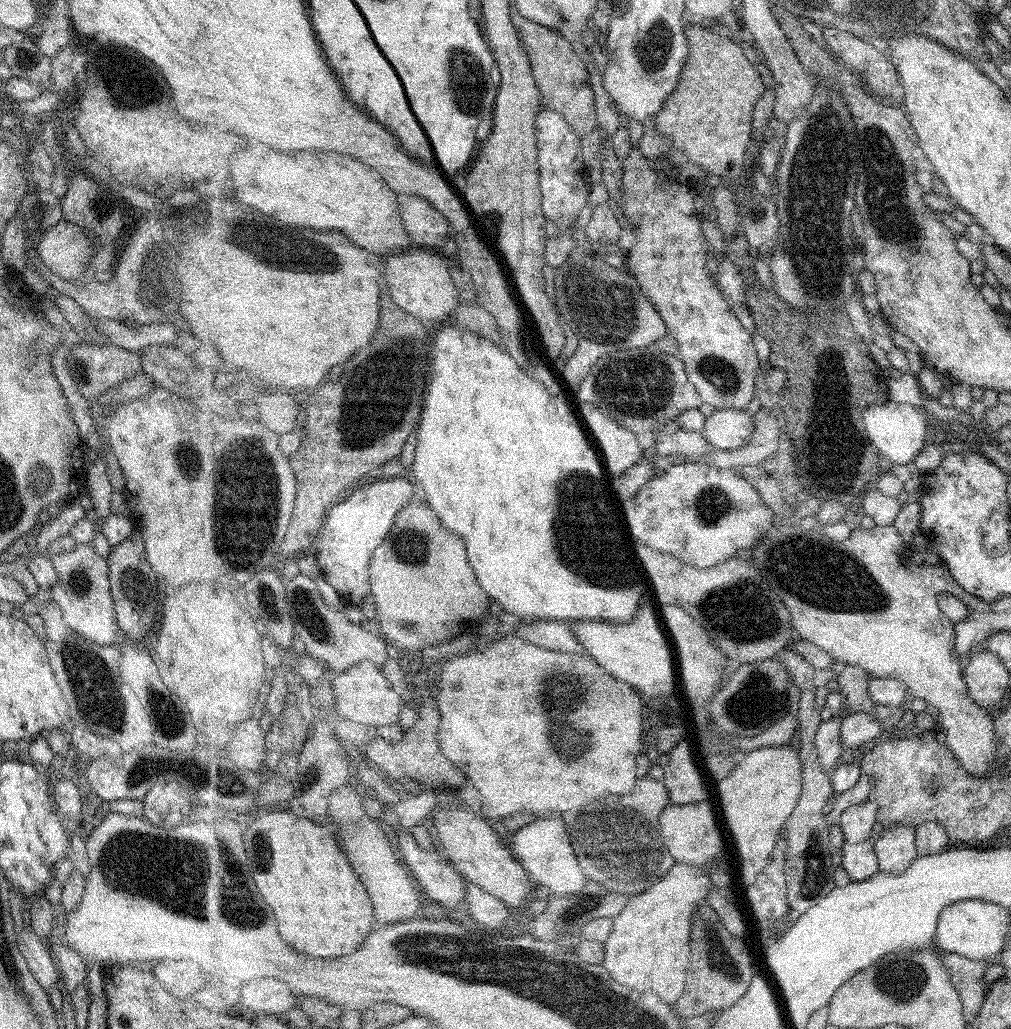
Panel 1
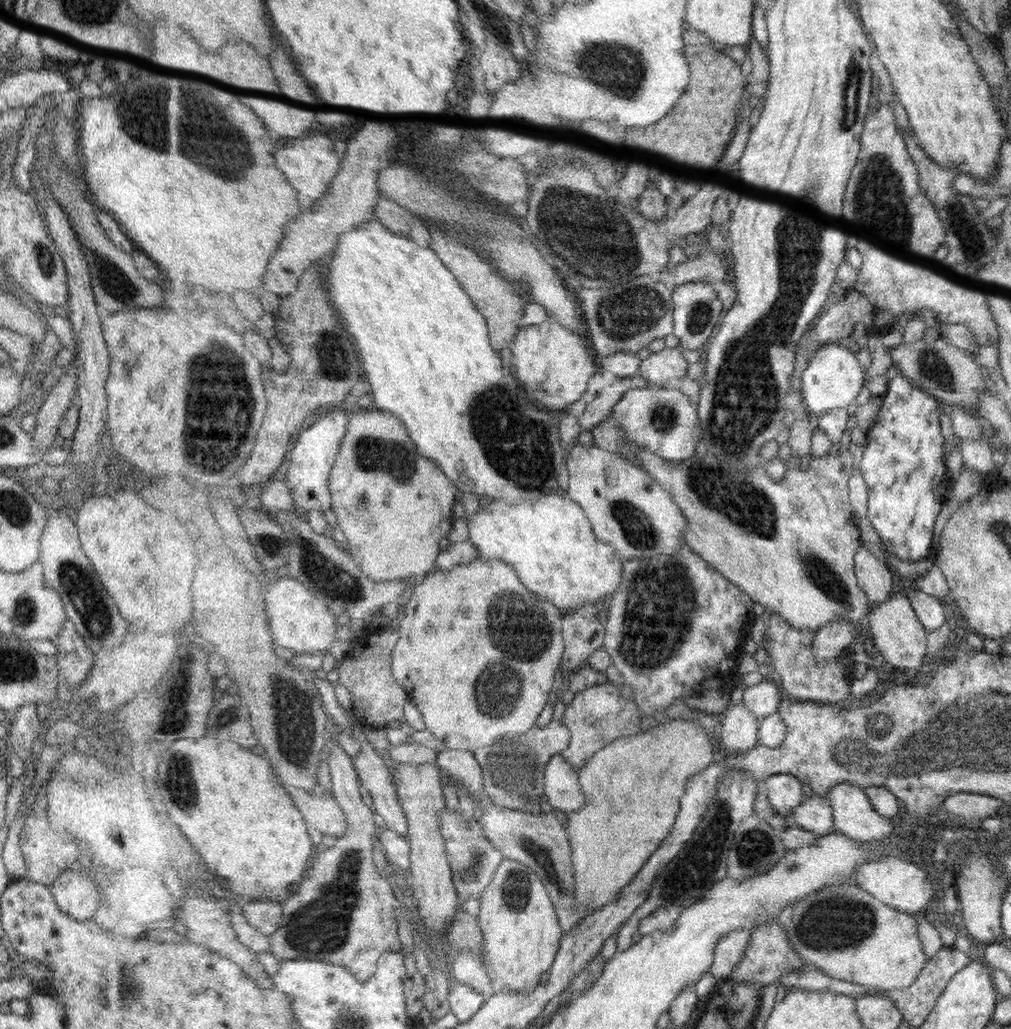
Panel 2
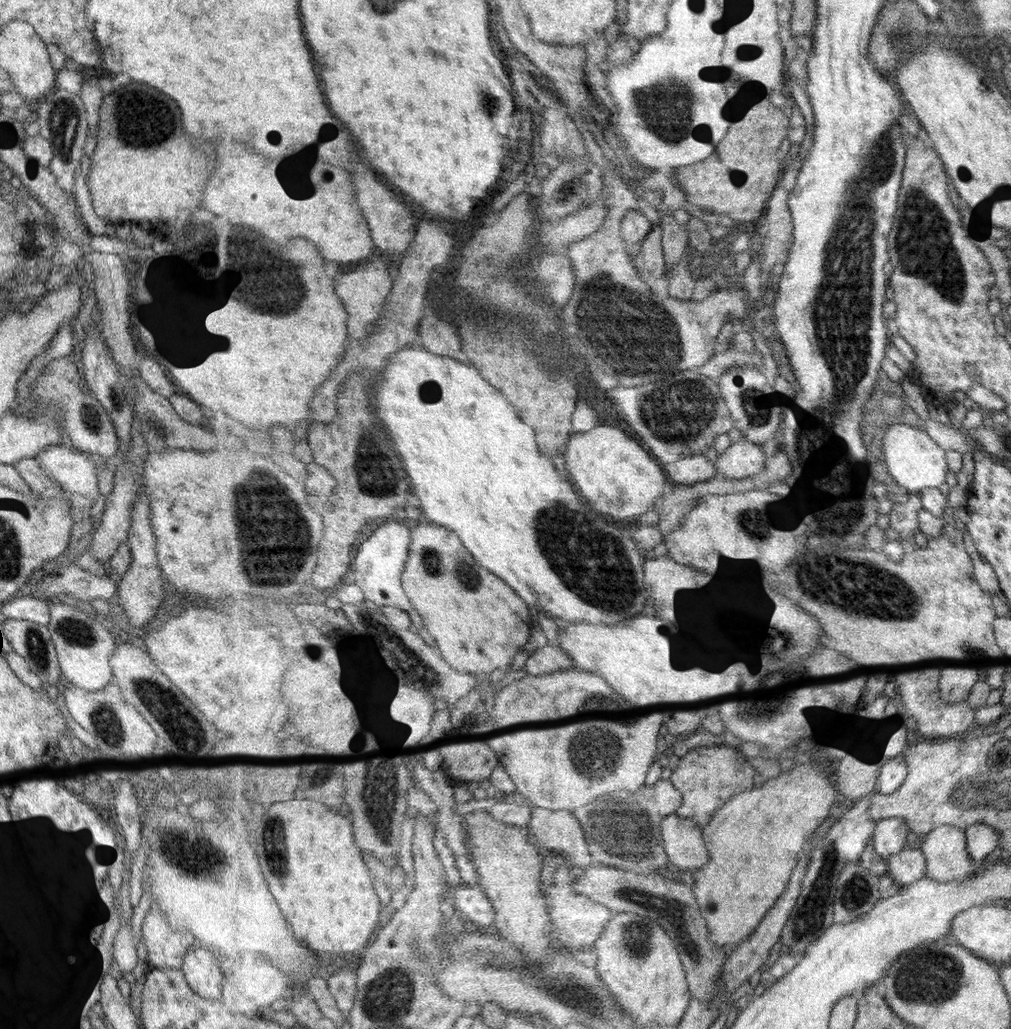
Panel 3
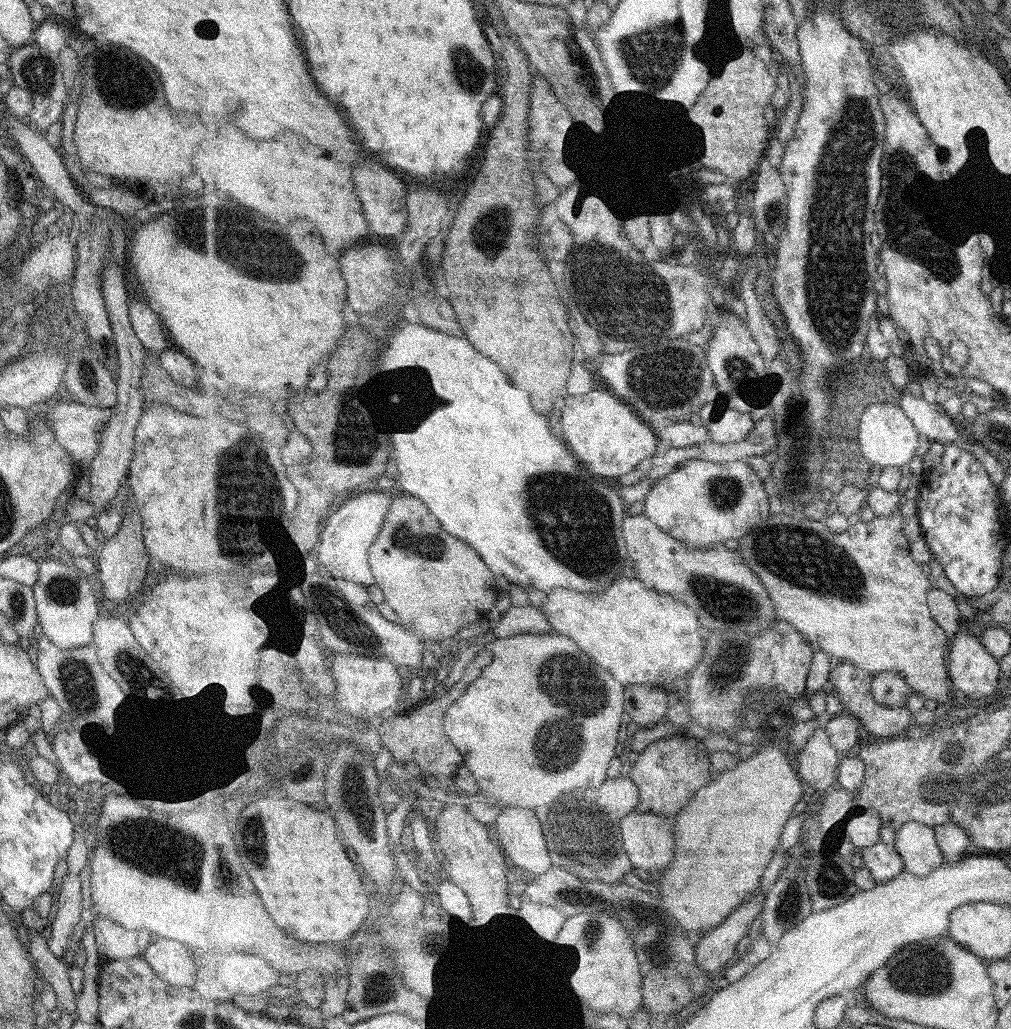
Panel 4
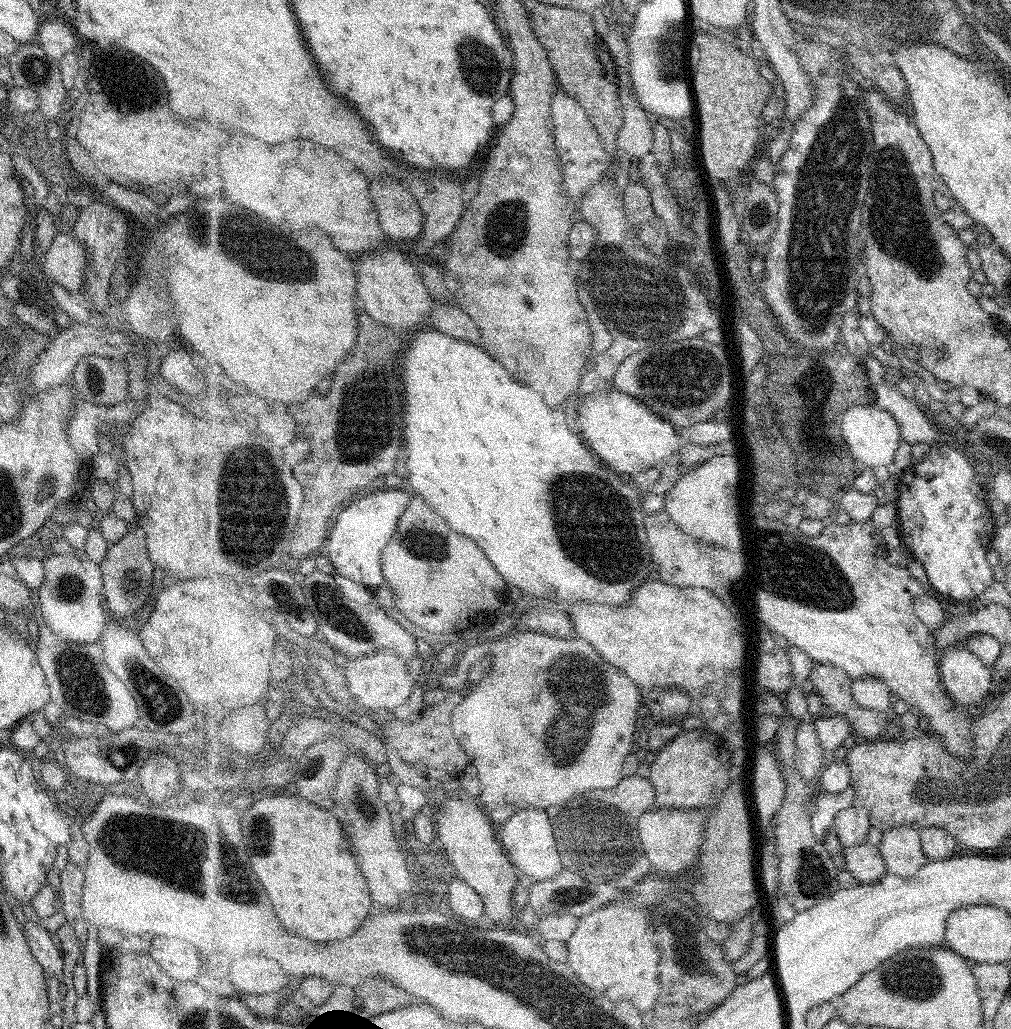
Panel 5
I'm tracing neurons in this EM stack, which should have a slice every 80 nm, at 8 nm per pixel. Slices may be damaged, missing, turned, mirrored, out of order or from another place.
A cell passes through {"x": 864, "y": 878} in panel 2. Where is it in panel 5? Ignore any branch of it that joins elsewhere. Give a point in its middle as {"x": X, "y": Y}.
{"x": 983, "y": 934}

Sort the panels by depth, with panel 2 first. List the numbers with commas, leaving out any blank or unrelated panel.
2, 3, 4, 5, 1

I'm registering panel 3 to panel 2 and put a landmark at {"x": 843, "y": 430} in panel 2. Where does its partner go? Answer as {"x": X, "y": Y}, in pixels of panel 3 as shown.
{"x": 945, "y": 507}

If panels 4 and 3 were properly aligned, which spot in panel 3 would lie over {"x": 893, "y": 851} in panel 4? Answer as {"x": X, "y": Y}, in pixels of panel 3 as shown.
{"x": 915, "y": 858}

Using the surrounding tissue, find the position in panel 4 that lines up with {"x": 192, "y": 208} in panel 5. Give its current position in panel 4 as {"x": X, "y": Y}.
{"x": 189, "y": 208}

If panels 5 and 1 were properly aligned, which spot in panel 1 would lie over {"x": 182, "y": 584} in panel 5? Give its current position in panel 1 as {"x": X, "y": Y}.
{"x": 181, "y": 585}

